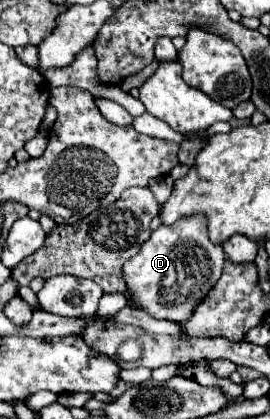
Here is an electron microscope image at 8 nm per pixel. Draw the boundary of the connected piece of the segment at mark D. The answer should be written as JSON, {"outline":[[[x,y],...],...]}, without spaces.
{"outline":[[[181,217],[173,225],[161,225],[141,245],[141,251],[123,265],[129,303],[155,319],[185,321],[221,277],[223,263],[223,247],[209,241],[205,217]]]}

